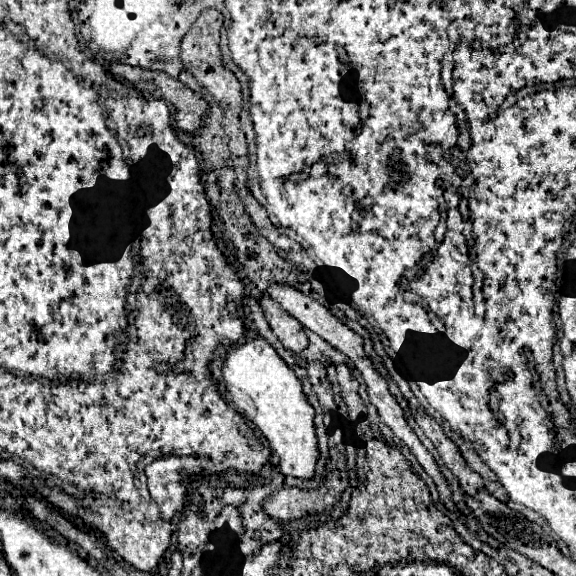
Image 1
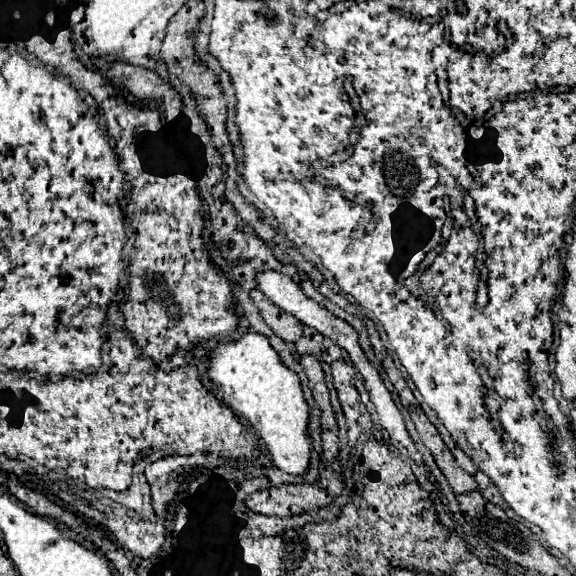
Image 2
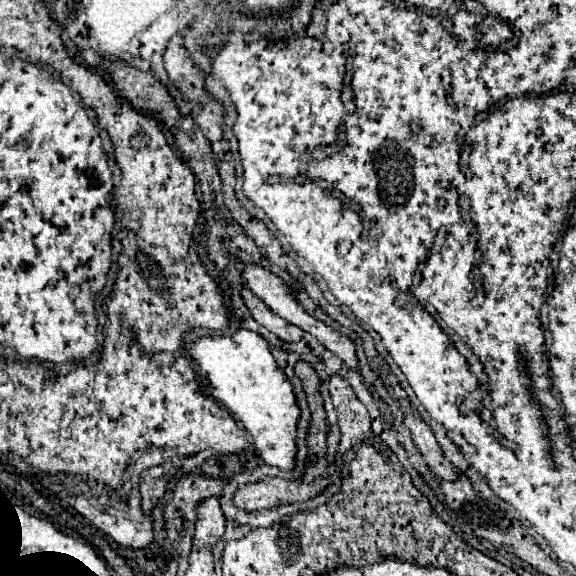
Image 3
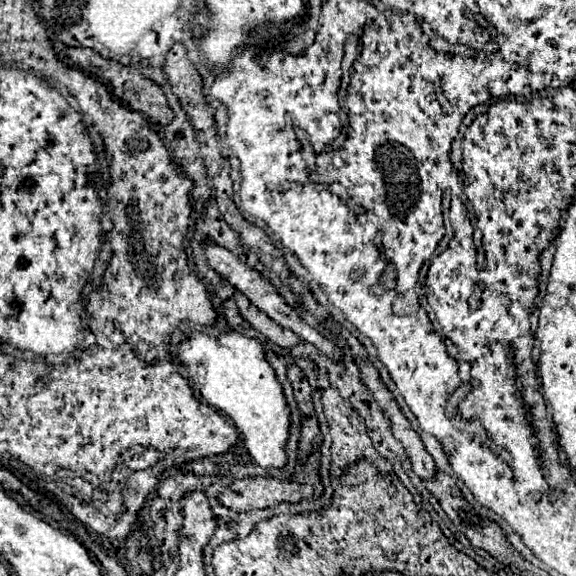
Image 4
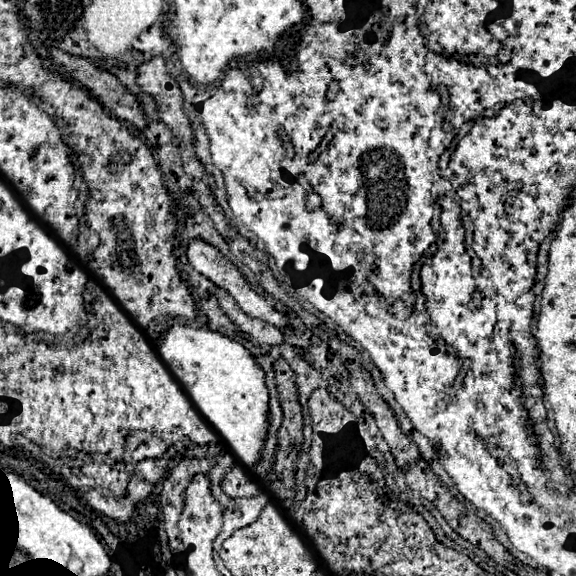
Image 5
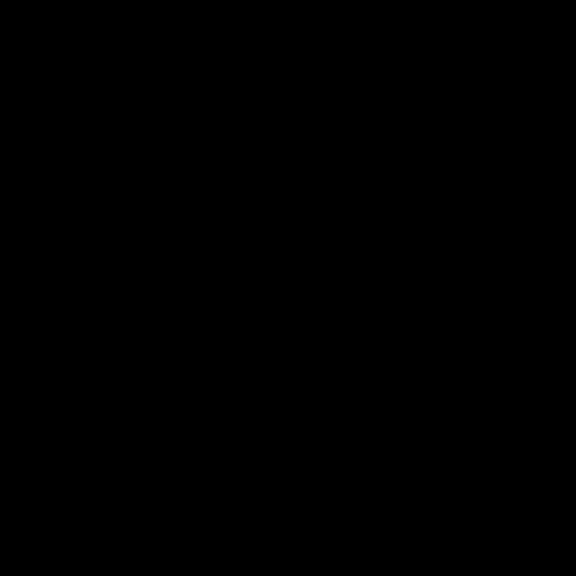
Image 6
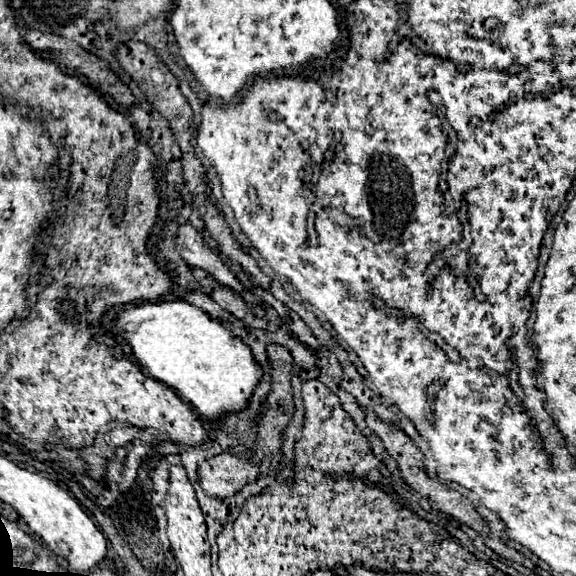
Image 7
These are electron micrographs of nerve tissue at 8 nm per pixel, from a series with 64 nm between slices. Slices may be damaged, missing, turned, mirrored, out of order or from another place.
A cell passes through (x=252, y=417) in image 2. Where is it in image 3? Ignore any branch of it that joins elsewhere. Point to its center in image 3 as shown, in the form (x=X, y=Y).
(x=241, y=373)

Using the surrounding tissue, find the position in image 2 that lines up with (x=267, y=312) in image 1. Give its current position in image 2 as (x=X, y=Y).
(x=267, y=309)

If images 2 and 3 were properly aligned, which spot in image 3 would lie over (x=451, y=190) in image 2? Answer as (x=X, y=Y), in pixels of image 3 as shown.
(x=446, y=193)

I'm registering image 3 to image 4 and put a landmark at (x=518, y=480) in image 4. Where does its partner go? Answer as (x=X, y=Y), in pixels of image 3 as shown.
(x=525, y=474)

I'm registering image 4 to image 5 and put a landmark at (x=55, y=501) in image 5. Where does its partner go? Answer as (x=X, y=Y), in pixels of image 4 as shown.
(x=40, y=510)

